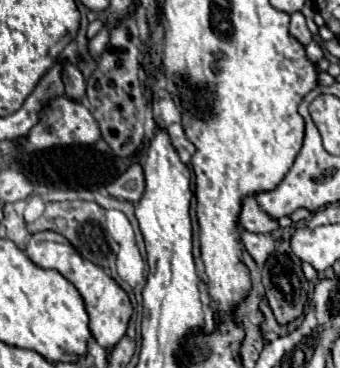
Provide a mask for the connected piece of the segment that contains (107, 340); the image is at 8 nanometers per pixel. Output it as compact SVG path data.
M38 232L38 234L32 234L30 244L26 248L26 254L28 254L28 258L36 266L56 270L68 282L72 282L76 286L76 290L84 298L84 304L86 304L86 310L88 310L88 316L90 316L90 332L94 334L96 342L106 352L110 352L122 340L122 336L126 334L126 326L128 326L128 320L132 316L132 304L130 304L128 294L102 268L98 268L96 264L84 260L70 246L70 242L64 236L56 234L56 232Z

